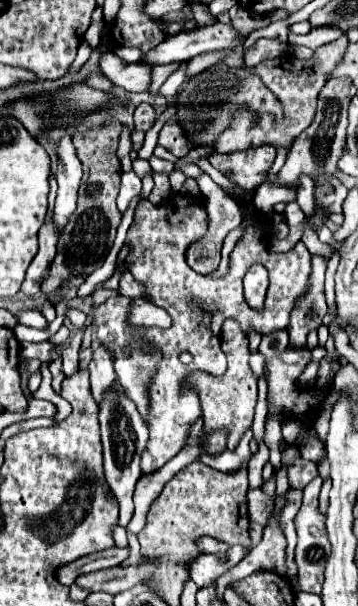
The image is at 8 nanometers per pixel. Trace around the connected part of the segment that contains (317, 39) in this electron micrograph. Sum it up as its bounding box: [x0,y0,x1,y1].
[289,29,339,51]

